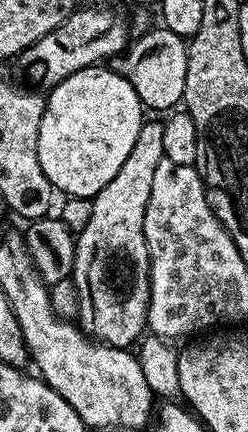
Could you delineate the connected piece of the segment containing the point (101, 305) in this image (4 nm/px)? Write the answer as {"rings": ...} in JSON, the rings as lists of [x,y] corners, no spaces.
{"rings":[[[142,121],[139,137],[135,139],[135,148],[131,156],[123,160],[123,168],[115,172],[115,180],[107,184],[93,199],[91,221],[81,234],[76,235],[75,264],[71,275],[75,288],[79,288],[79,312],[76,321],[81,331],[95,342],[104,342],[107,346],[129,348],[146,333],[147,308],[149,307],[149,249],[147,236],[143,232],[143,216],[147,212],[147,200],[151,196],[151,179],[155,177],[155,168],[159,160],[165,158],[163,152],[164,121]]]}

